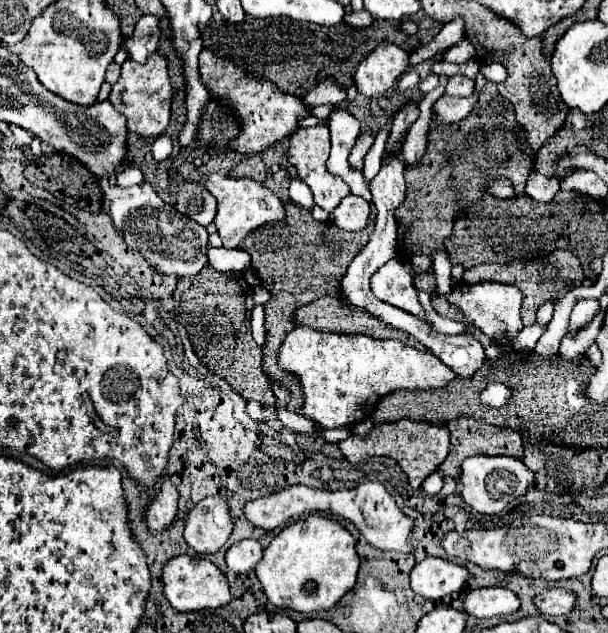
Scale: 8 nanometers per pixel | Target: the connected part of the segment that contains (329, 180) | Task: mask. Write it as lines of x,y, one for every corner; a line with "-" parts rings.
313,126
313,128
299,128
293,136
291,136
291,144
289,144
289,152
287,152
287,160
289,164
293,164
299,172
299,178
313,190
313,198
315,204
319,208
323,208
325,212
333,212
333,208
347,196
351,194
351,190
347,188
347,184
335,176
331,176
325,170
325,160
329,156
329,128
327,126

